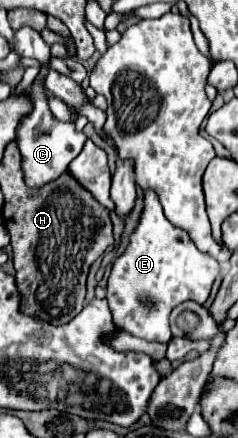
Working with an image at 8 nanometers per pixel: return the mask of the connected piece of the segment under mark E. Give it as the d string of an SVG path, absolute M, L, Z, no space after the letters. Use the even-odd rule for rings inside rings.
M146 190L140 222L130 236L128 248L112 264L112 274L108 278L108 304L112 318L120 330L136 338L170 342L170 312L186 300L204 304L218 272L220 264L216 258L200 252L186 230L172 226L162 212L158 194Z

